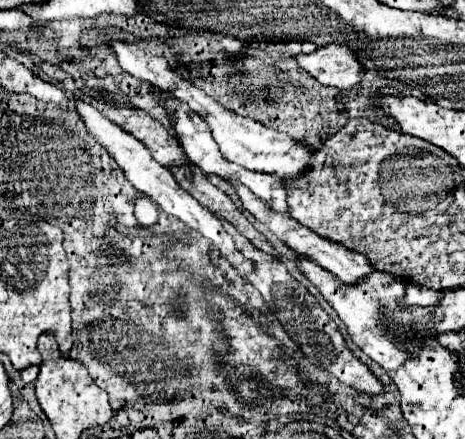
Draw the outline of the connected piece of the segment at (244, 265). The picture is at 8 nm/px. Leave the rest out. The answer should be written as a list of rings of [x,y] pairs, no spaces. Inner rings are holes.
[[[77,100],[77,112],[79,112],[81,118],[85,120],[87,132],[89,132],[101,146],[105,146],[105,148],[109,150],[109,154],[115,158],[115,162],[119,164],[119,168],[125,172],[125,178],[127,178],[139,192],[147,194],[147,196],[149,196],[151,200],[155,200],[167,214],[179,218],[179,220],[185,222],[189,228],[193,228],[195,232],[203,234],[207,240],[211,240],[211,242],[219,248],[219,252],[223,254],[223,258],[237,270],[239,276],[247,276],[249,272],[253,272],[255,264],[253,264],[251,260],[245,260],[245,256],[235,248],[233,238],[225,232],[221,220],[219,220],[215,214],[211,214],[205,206],[201,206],[187,190],[183,190],[183,188],[177,184],[175,176],[169,172],[169,168],[161,166],[161,164],[153,158],[151,150],[149,150],[147,146],[143,146],[143,142],[139,142],[137,138],[133,138],[133,134],[121,130],[115,122],[111,122],[109,118],[105,118],[97,108],[93,108],[91,104],[87,104],[87,102],[83,102],[83,100]]]

